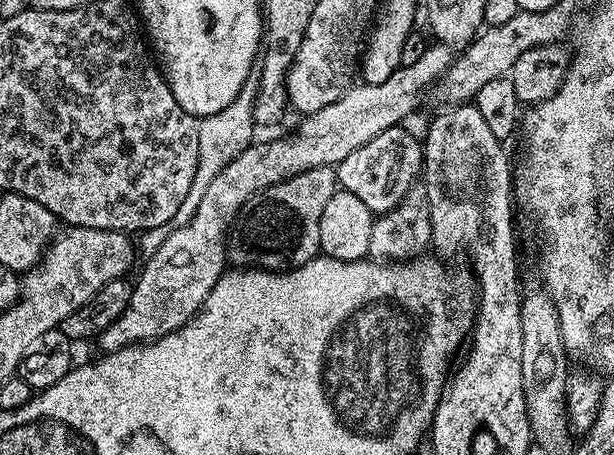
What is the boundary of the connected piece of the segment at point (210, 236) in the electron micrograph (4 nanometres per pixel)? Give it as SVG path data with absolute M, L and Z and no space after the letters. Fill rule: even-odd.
M431 42L424 49L420 61L398 67L388 81L380 81L380 85L352 85L341 97L332 101L332 105L324 105L324 109L305 116L295 135L287 139L274 139L271 143L258 141L241 151L205 190L188 225L172 233L146 259L146 268L139 273L138 280L133 280L132 297L124 313L120 313L118 320L98 336L97 346L102 346L101 350L109 353L131 347L133 343L149 343L180 330L197 315L216 281L227 270L228 232L238 212L259 191L283 183L308 169L334 167L344 161L348 153L353 153L360 149L360 145L372 141L372 137L384 133L384 129L405 124L405 119L417 109L418 102L424 99L430 86L453 66L455 58L455 52L447 43Z

